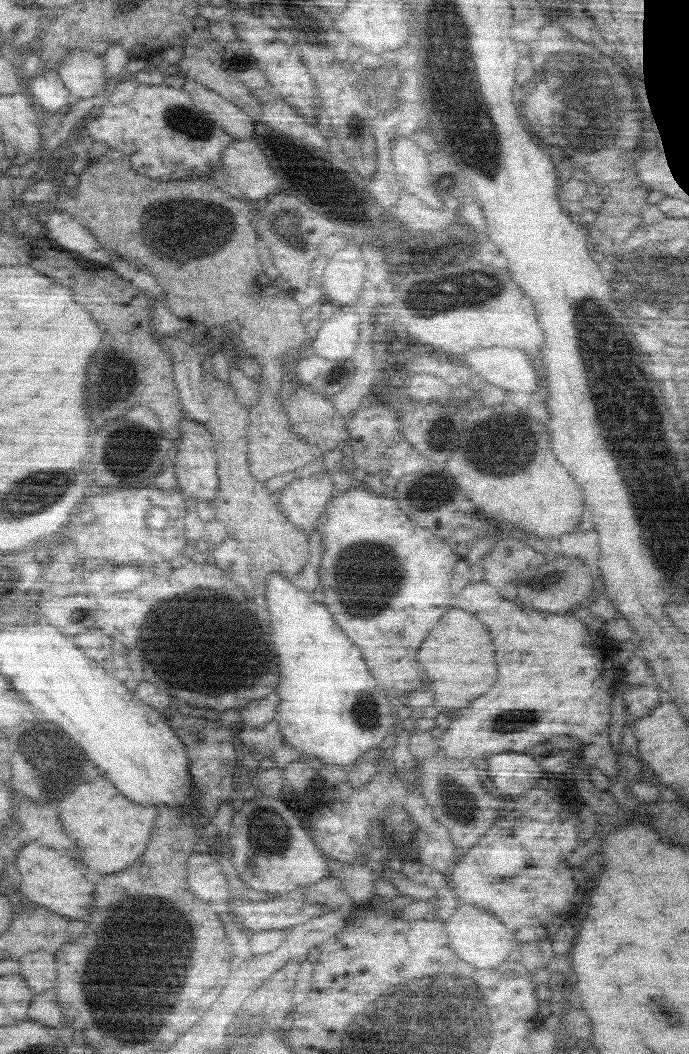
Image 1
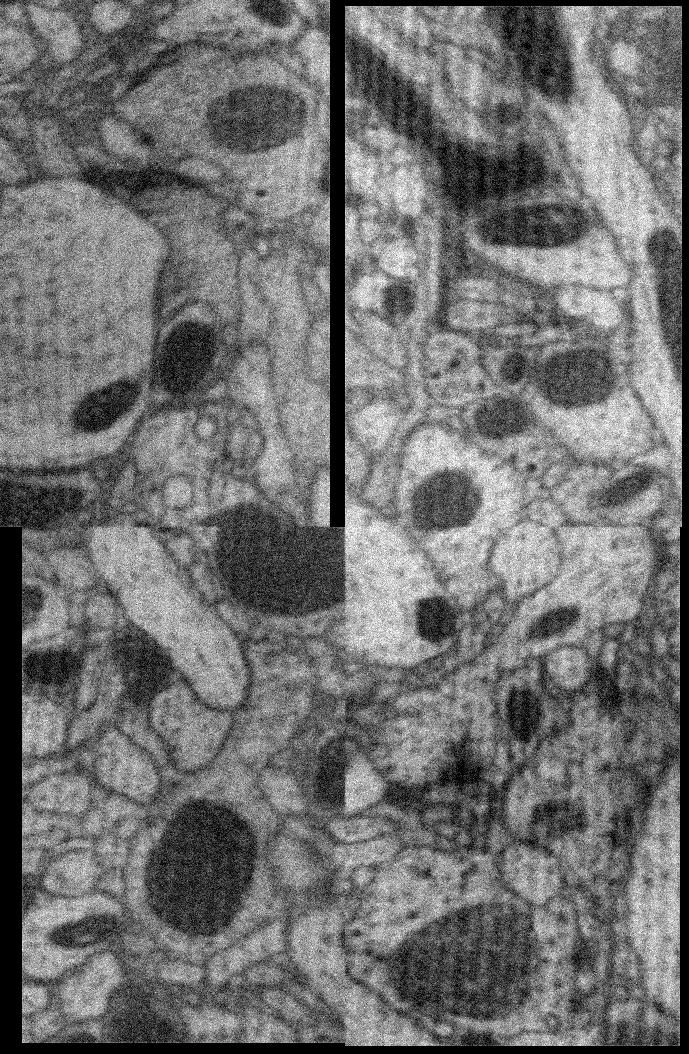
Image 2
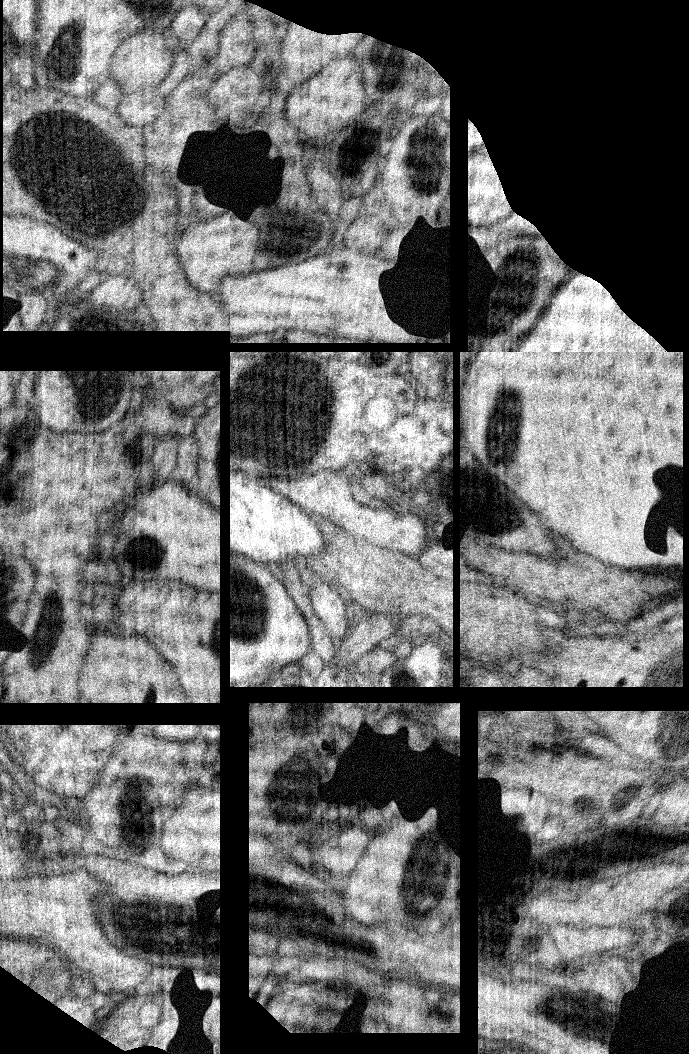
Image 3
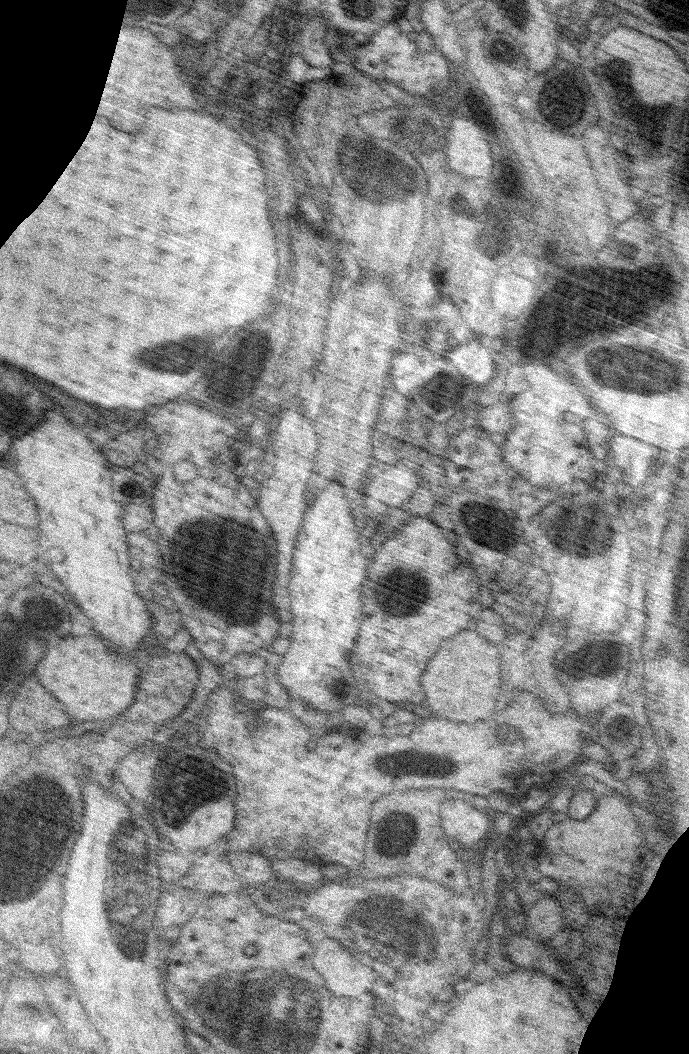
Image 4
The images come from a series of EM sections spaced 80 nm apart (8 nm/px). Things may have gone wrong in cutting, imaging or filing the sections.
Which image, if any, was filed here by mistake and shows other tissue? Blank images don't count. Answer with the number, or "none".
none

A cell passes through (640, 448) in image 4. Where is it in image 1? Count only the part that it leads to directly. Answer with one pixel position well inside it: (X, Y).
(504, 367)

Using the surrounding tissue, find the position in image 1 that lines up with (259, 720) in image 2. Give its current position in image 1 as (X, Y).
(189, 802)

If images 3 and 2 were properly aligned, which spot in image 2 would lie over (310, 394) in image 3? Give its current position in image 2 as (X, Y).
(242, 539)

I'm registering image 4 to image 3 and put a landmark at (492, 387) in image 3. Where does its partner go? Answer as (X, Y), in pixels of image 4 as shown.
(123, 378)

